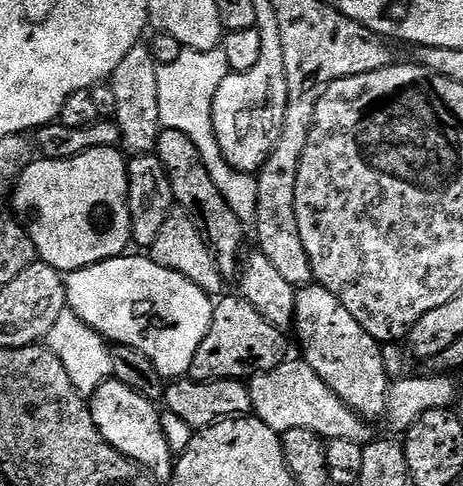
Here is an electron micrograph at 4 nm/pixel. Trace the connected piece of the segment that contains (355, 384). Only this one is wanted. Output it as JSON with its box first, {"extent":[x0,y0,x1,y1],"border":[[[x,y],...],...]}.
{"extent":[293,284,392,420],"border":[[[311,284],[297,291],[296,312],[294,313],[293,333],[298,333],[298,342],[302,345],[301,357],[340,396],[340,400],[358,413],[363,420],[382,418],[386,413],[386,396],[392,385],[391,375],[386,373],[386,361],[382,355],[383,347],[322,286]]]}

